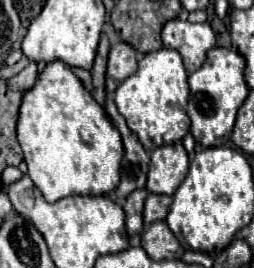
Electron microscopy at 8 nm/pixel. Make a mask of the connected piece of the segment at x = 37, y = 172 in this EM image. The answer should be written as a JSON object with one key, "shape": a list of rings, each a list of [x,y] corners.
{"shape":[[[62,60],[48,62],[38,74],[36,84],[24,92],[16,120],[16,132],[28,164],[28,176],[48,202],[56,202],[72,194],[110,194],[118,186],[120,160],[124,156],[120,132],[110,122],[104,108],[84,88],[80,78]]]}

